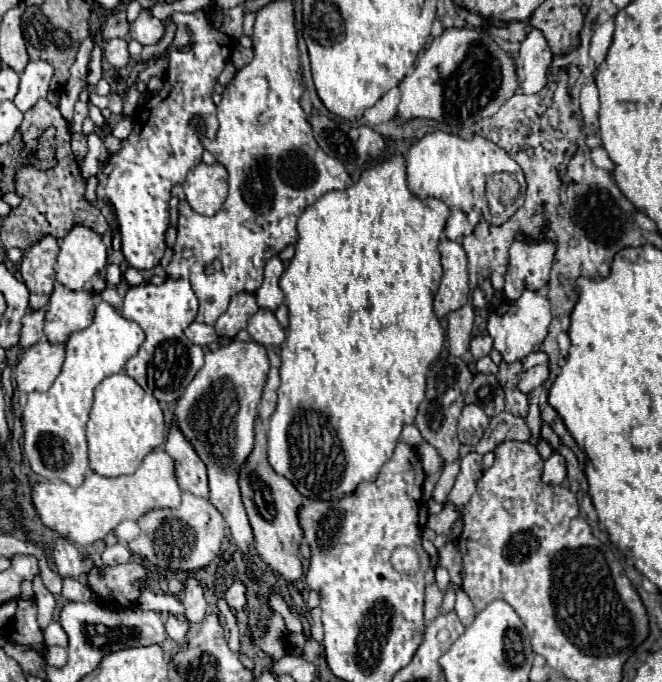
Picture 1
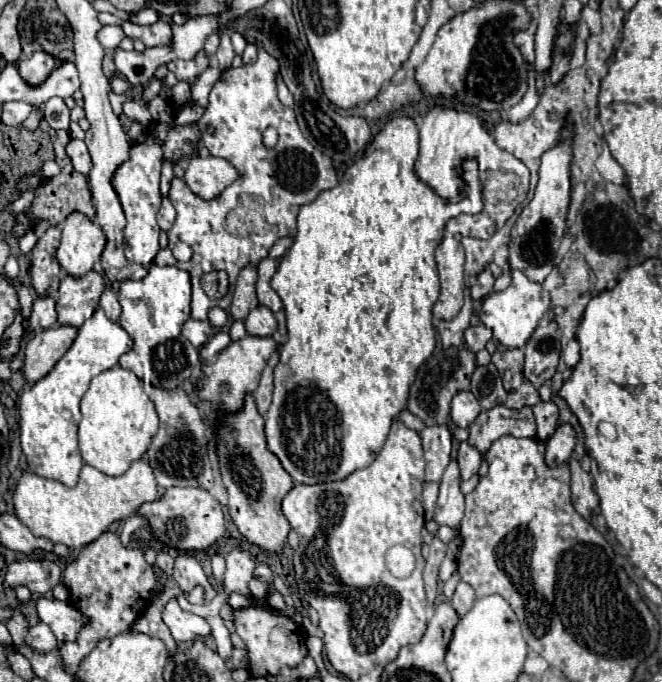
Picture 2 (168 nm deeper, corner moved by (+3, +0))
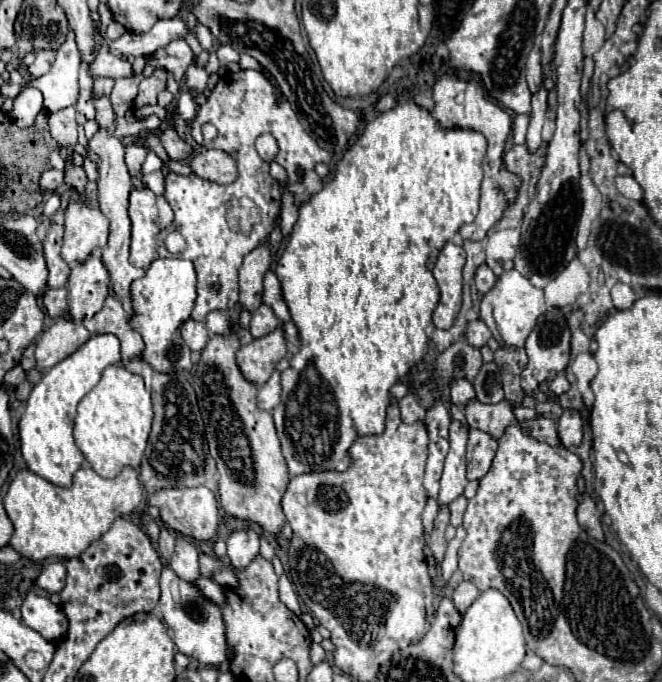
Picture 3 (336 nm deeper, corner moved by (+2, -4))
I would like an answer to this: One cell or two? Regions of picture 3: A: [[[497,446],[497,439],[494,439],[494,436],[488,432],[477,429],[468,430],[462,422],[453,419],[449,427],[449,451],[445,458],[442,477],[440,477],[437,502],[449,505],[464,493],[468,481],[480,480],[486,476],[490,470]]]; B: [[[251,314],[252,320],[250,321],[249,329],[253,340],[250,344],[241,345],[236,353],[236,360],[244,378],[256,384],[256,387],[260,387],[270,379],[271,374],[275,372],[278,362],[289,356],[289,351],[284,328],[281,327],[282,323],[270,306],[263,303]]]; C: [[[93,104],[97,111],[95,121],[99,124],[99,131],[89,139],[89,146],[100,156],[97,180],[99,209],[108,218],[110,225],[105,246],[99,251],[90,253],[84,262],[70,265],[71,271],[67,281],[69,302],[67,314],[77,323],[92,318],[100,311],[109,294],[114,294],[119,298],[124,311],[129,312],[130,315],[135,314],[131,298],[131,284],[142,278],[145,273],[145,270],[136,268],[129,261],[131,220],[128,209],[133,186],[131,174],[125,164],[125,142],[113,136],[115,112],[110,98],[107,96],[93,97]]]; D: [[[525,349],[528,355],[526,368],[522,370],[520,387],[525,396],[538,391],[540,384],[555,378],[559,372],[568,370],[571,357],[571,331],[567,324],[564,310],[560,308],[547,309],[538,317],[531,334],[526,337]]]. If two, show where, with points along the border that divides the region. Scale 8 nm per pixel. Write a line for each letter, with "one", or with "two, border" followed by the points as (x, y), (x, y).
A: two, border (469, 430), (465, 451), (466, 478), (468, 480)
B: two, border (280, 326), (278, 325), (268, 333), (253, 339)
C: two, border (99, 251), (101, 261), (109, 276), (112, 293)
D: one

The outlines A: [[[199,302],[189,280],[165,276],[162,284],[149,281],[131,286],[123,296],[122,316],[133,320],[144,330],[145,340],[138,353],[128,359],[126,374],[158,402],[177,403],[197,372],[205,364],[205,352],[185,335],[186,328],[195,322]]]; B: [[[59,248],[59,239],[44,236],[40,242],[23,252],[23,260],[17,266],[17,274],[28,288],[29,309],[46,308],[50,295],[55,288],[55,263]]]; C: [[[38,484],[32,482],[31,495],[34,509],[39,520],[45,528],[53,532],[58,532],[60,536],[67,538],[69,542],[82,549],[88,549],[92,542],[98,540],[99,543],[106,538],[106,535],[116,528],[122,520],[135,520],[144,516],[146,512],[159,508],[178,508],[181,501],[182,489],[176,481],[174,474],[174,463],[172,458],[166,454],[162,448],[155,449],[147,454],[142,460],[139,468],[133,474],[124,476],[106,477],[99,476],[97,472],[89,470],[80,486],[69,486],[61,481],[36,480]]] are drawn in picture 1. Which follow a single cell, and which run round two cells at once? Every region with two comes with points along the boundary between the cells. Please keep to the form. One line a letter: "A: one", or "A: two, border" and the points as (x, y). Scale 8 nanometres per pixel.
A: one
B: one
C: one

